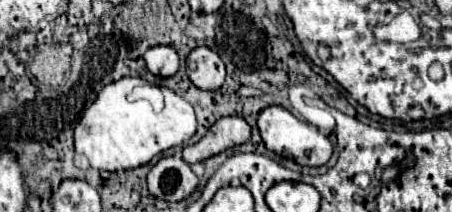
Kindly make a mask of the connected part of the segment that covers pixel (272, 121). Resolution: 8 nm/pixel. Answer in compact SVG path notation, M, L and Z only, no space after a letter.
M267 106L267 108L263 108L263 112L259 112L257 126L259 126L261 138L263 138L263 142L265 142L265 146L269 150L279 152L279 156L283 156L283 158L291 158L301 166L323 166L331 158L331 152L333 152L331 142L313 124L295 118L283 106Z

